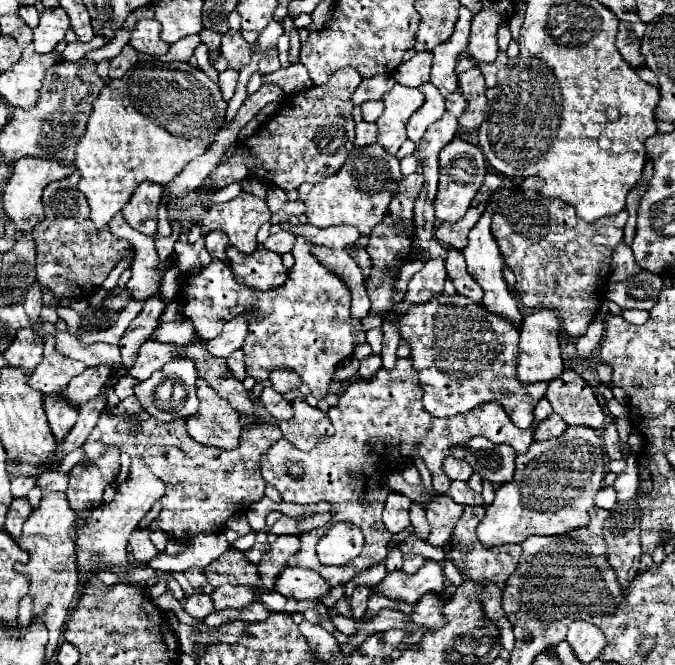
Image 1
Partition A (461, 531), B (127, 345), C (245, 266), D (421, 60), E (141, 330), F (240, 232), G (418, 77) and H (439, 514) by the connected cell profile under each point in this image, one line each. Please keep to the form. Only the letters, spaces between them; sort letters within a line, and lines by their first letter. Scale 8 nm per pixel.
A
B E
C
D G
F
H

